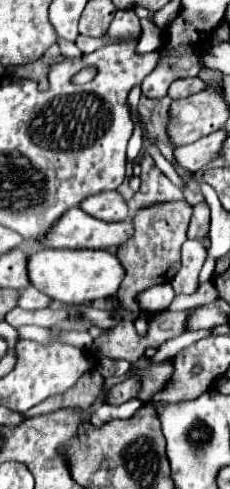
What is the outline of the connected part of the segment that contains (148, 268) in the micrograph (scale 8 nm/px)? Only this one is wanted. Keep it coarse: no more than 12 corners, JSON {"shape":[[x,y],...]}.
{"shape":[[165,202],[131,220],[135,236],[117,258],[125,280],[119,312],[171,282],[181,266],[191,204]]}

